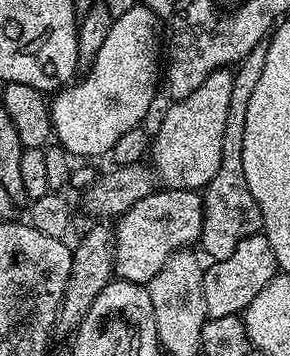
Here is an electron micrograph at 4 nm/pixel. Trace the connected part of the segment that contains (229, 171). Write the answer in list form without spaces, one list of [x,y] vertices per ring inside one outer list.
[[[268,41],[258,43],[234,69],[232,97],[229,98],[229,118],[225,122],[225,146],[221,150],[221,166],[213,182],[209,182],[201,192],[203,225],[198,243],[203,244],[204,250],[211,255],[212,261],[229,258],[229,254],[237,250],[240,242],[245,242],[245,238],[250,236],[260,235],[263,227],[261,210],[253,194],[249,194],[249,186],[245,182],[245,166],[241,162],[241,150],[245,138],[245,110],[248,109],[249,99],[253,96],[253,90],[256,89],[257,78],[261,78],[261,73],[265,68],[268,46]]]

